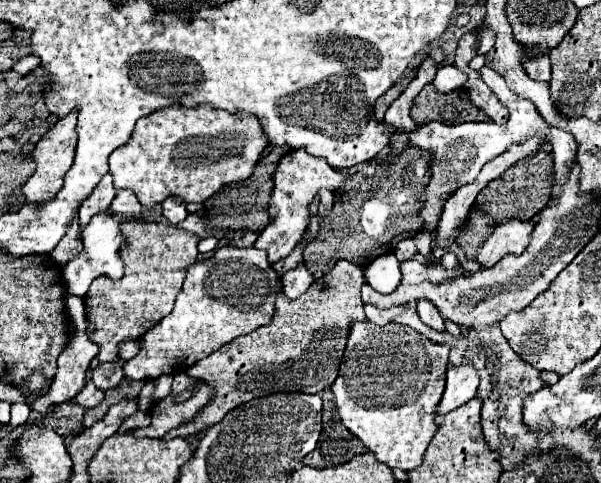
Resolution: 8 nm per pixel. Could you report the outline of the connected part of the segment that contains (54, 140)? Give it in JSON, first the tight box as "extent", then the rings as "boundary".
{"extent":[22,114,76,206],"boundary":[[[68,114],[66,118],[58,120],[36,144],[34,152],[32,152],[32,160],[36,164],[36,172],[28,178],[28,182],[22,184],[22,194],[26,198],[26,202],[34,204],[34,206],[42,206],[44,202],[48,202],[50,198],[54,198],[58,194],[58,190],[64,184],[64,176],[66,170],[72,166],[72,158],[74,158],[74,146],[76,146],[76,114]]]}

